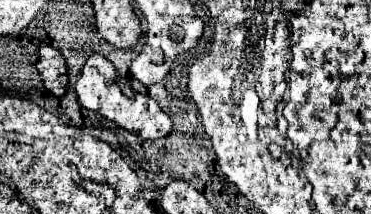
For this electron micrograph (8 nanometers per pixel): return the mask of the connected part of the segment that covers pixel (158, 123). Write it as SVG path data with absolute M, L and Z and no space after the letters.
M90 55L82 75L76 83L76 93L80 99L80 105L84 105L90 111L98 111L100 115L104 115L106 119L114 121L118 127L142 137L142 139L158 139L158 137L166 137L172 133L172 121L170 117L160 109L160 105L140 93L134 93L116 73L114 65L104 57L104 55Z

